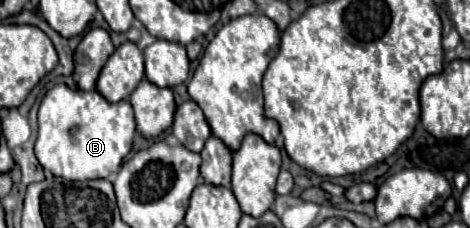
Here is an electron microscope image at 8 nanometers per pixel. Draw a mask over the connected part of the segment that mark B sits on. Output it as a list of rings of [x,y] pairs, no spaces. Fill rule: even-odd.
[[[65,84],[51,88],[39,106],[39,134],[35,156],[45,170],[69,182],[111,178],[129,154],[135,136],[135,118],[129,102],[109,104],[99,92],[71,90]],[[77,128],[73,134],[71,130]]]

